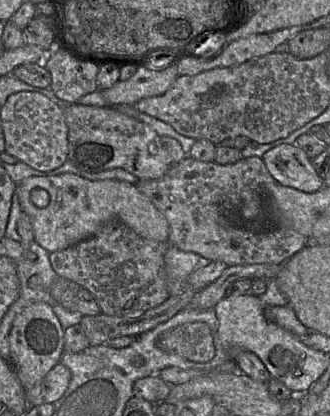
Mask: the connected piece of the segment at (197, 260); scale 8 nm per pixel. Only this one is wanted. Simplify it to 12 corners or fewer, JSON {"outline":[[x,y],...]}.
{"outline":[[171,245],[165,255],[170,296],[211,261]]}

